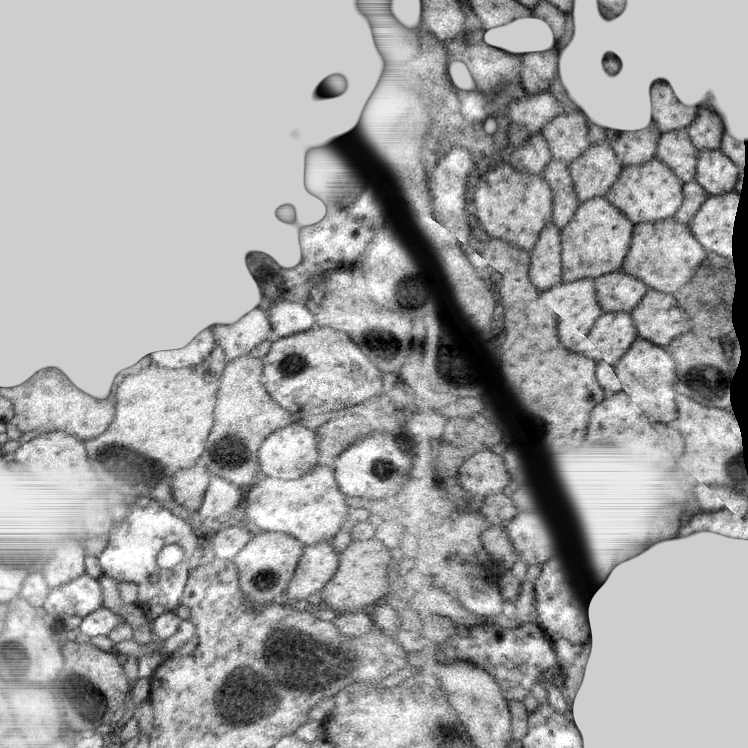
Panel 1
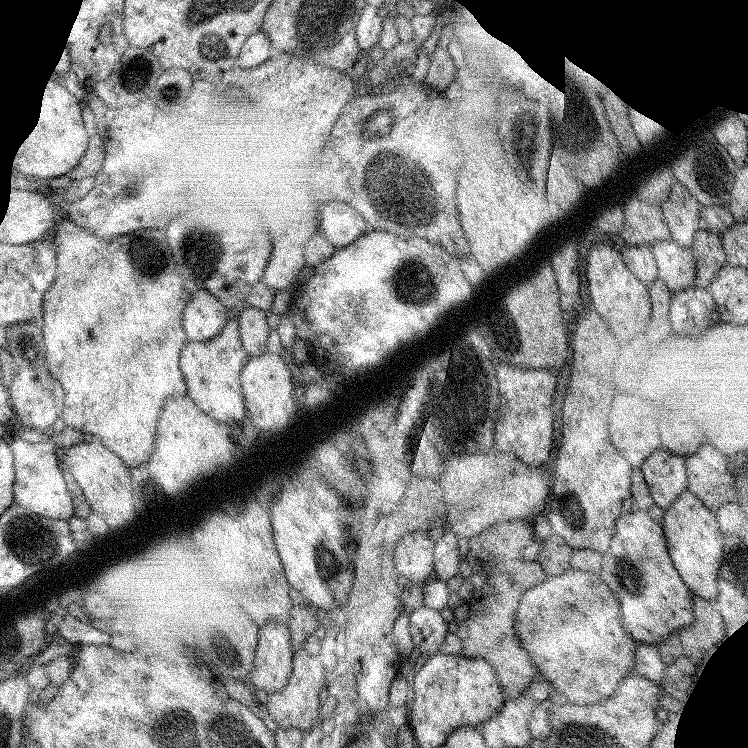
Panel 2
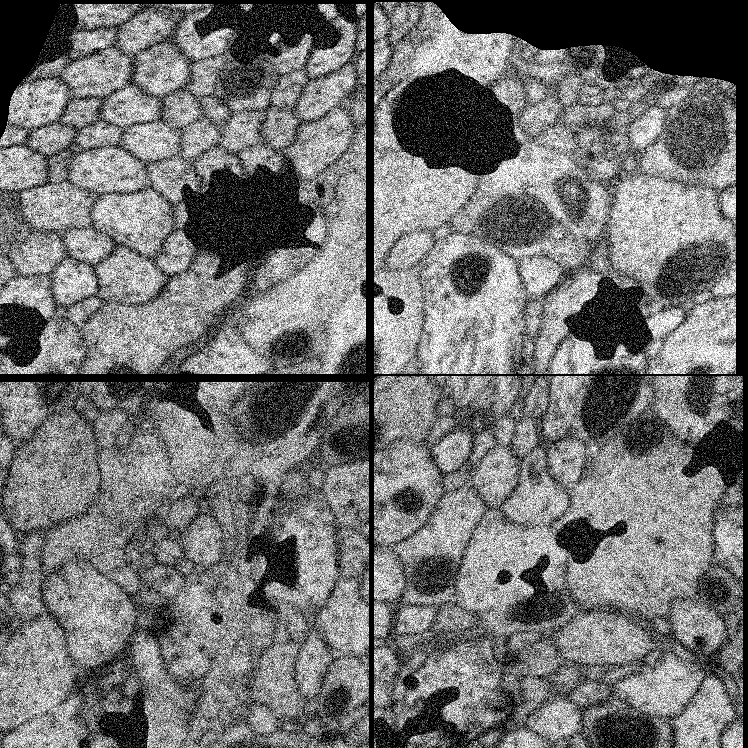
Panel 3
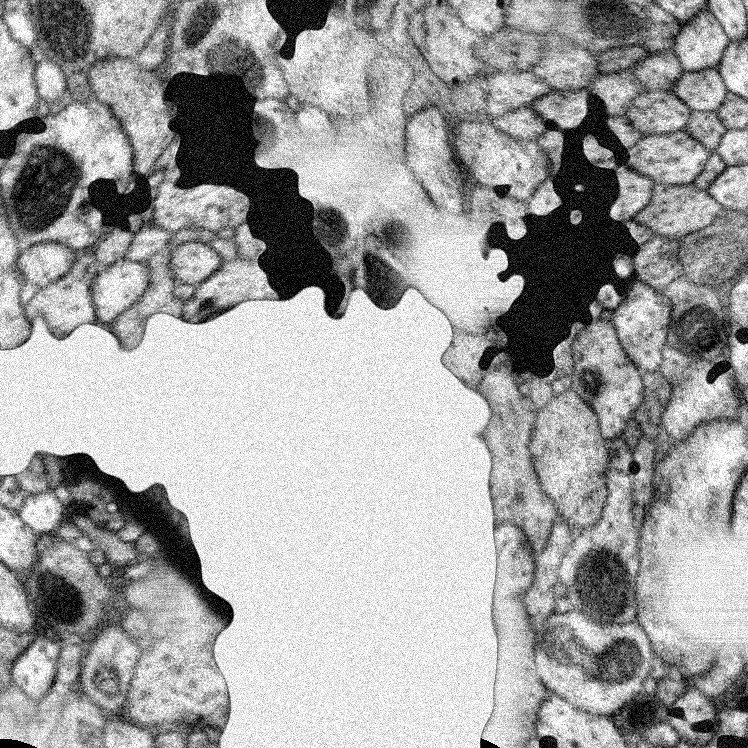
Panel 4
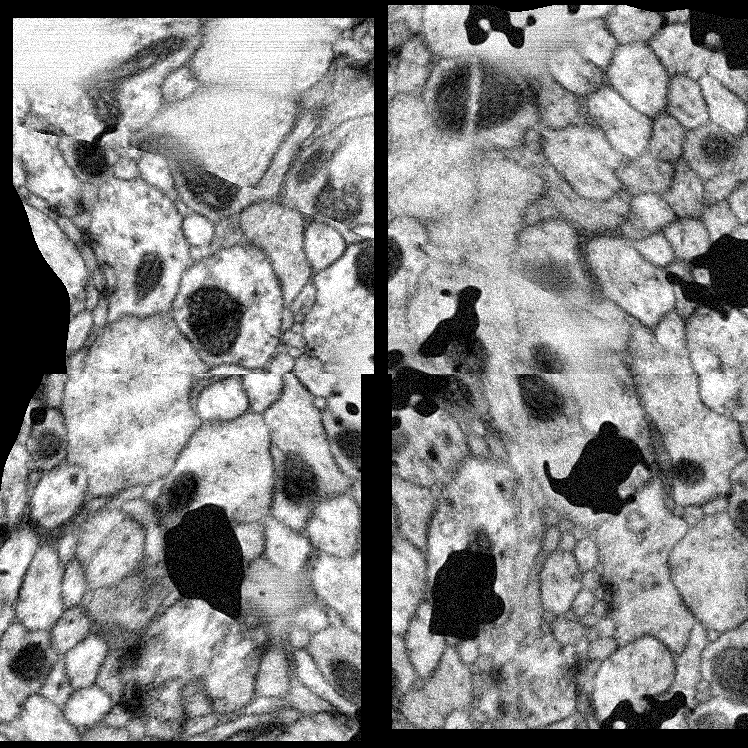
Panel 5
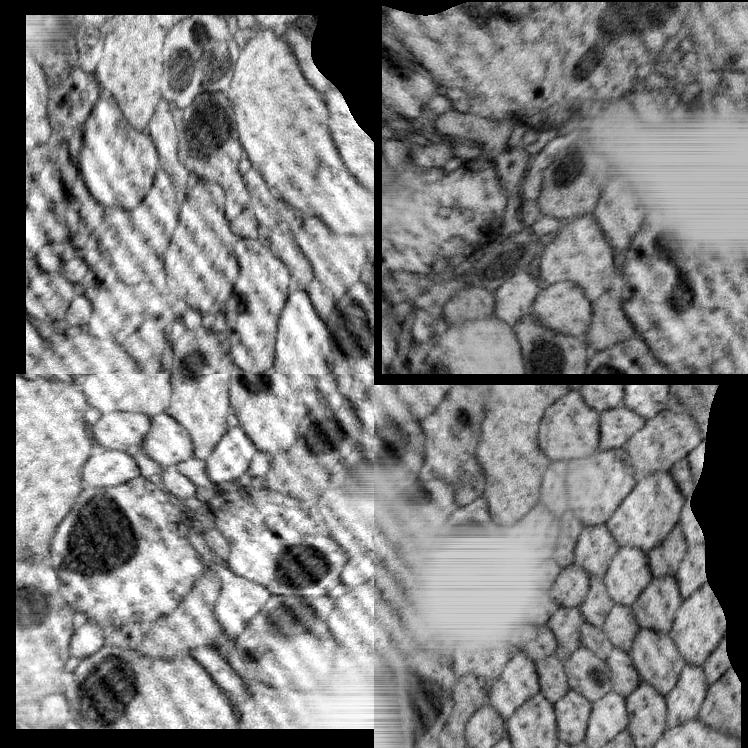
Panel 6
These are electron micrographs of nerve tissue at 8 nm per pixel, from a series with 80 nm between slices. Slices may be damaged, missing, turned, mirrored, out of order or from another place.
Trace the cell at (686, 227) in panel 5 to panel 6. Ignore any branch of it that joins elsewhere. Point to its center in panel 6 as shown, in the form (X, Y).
(574, 584)

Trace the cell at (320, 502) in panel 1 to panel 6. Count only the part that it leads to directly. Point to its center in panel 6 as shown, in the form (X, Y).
(575, 252)

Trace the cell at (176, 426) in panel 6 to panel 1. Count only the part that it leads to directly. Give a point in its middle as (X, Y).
(241, 327)

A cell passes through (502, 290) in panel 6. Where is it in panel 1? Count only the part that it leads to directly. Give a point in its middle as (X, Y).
(221, 499)

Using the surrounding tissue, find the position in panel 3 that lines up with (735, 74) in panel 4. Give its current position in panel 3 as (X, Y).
(107, 79)

